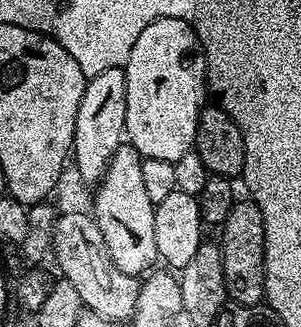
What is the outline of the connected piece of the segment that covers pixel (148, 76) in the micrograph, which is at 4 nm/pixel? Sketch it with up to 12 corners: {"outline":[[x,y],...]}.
{"outline":[[164,16],[135,41],[125,139],[147,159],[194,151],[207,53]]}

